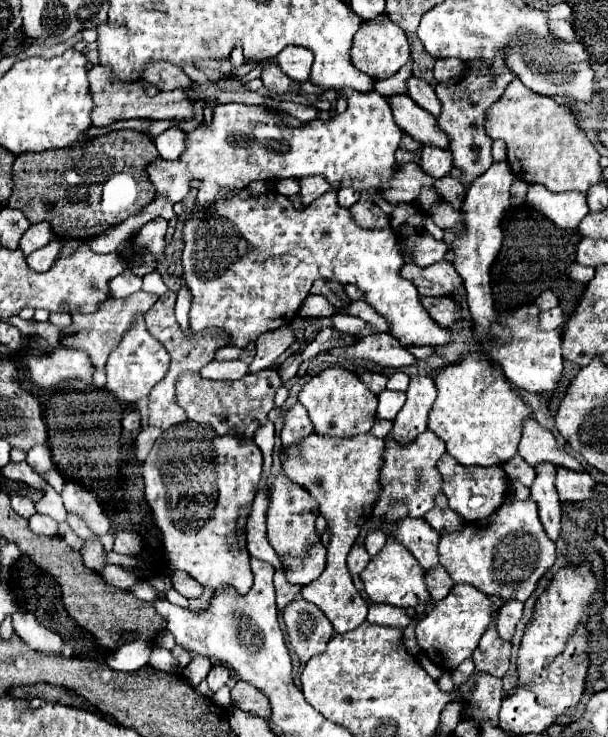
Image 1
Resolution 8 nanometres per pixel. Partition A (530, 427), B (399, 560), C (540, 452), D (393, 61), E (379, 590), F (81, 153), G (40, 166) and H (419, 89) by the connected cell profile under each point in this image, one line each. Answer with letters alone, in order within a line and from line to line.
A C
B E
D
F G
H

